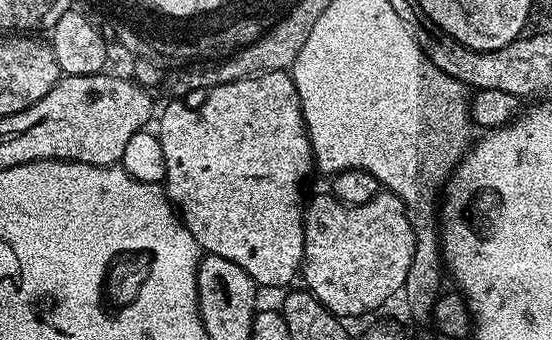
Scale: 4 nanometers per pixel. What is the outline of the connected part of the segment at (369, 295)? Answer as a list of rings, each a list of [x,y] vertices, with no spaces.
[[[384,190],[365,204],[344,204],[331,194],[307,201],[304,214],[303,287],[318,297],[334,315],[341,318],[364,316],[380,308],[392,295],[399,293],[406,282],[416,249],[416,232],[404,203],[393,192]]]

